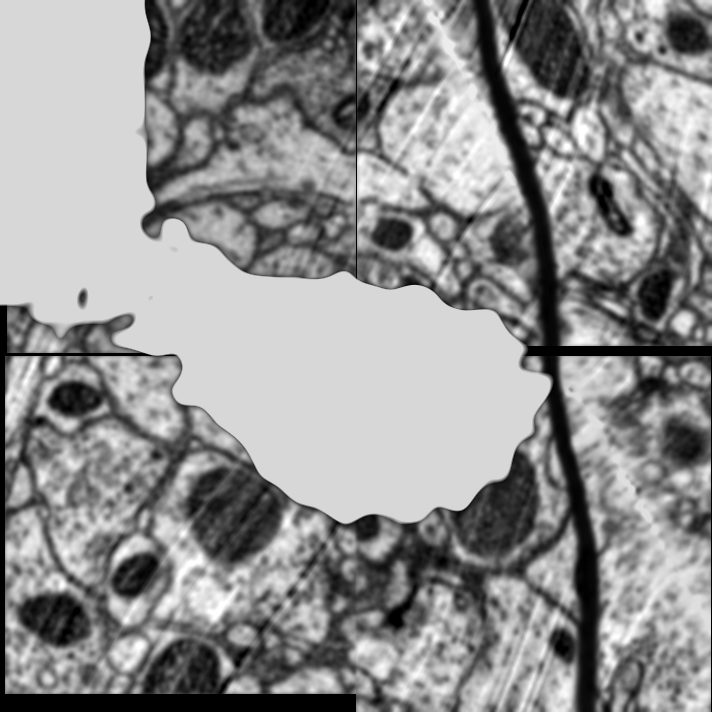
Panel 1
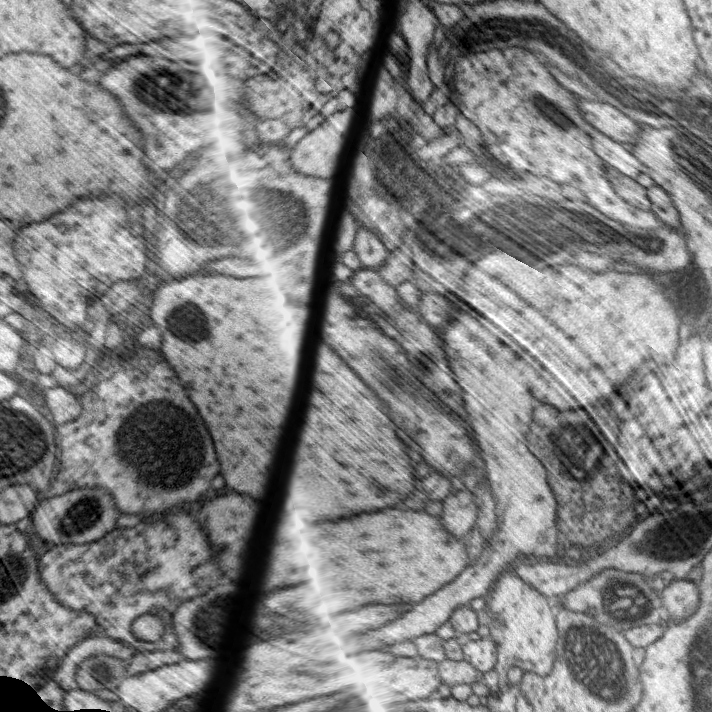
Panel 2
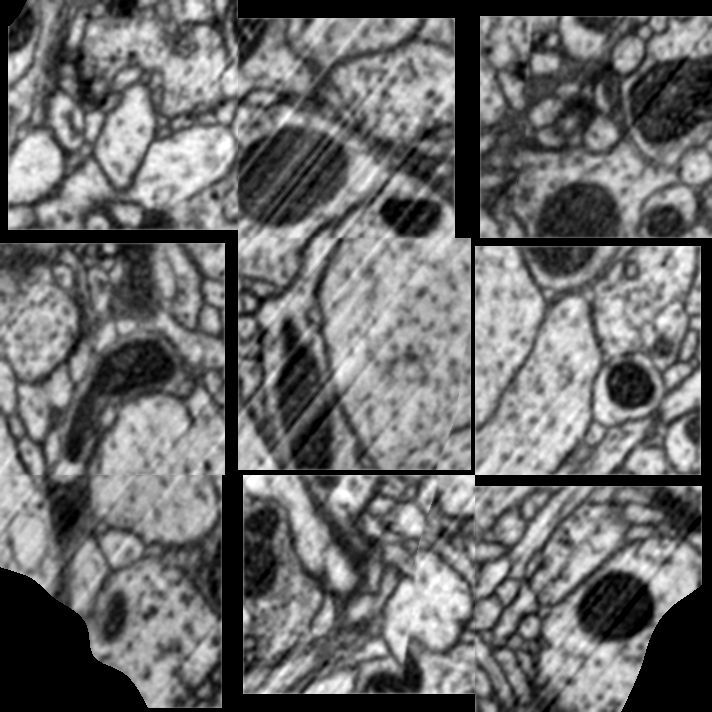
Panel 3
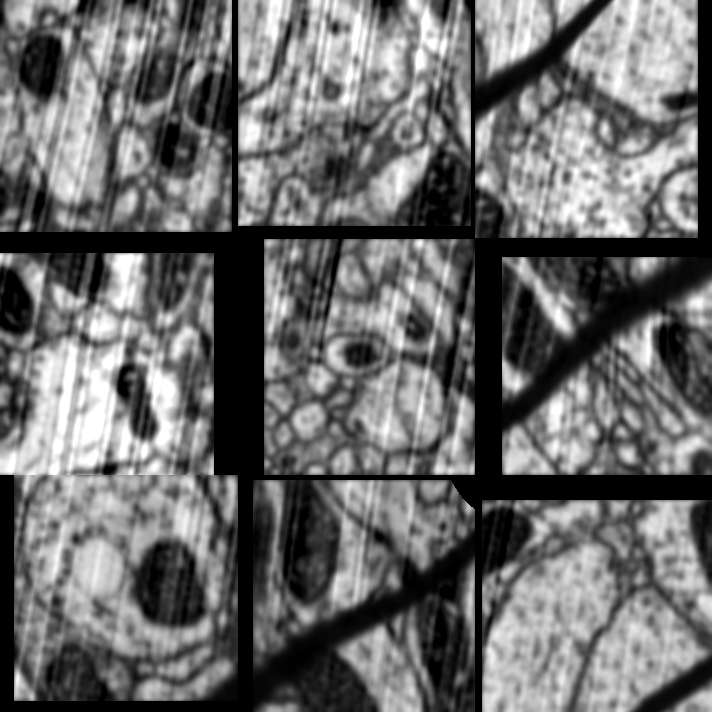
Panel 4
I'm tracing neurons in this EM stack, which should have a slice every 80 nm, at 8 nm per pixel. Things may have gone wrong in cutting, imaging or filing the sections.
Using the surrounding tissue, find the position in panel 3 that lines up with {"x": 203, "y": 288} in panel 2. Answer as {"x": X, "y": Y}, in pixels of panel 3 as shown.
{"x": 369, "y": 216}

